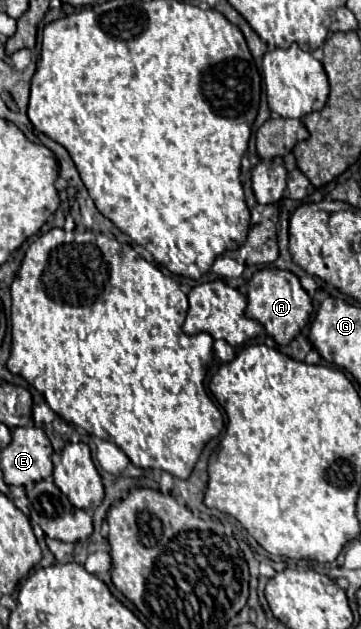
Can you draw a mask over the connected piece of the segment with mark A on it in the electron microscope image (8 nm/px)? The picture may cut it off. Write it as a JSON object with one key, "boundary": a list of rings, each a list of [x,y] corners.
{"boundary":[[[259,269],[249,281],[247,299],[249,299],[247,315],[259,321],[279,345],[289,345],[291,339],[307,325],[309,315],[313,311],[311,299],[307,291],[301,287],[299,277],[293,275],[291,271],[281,269]]]}

